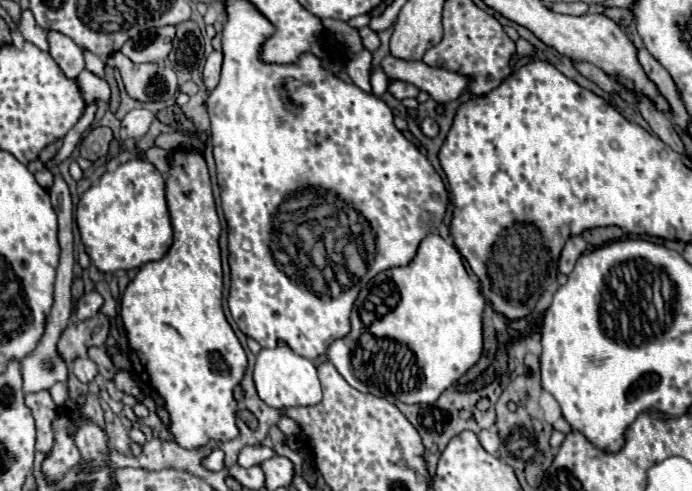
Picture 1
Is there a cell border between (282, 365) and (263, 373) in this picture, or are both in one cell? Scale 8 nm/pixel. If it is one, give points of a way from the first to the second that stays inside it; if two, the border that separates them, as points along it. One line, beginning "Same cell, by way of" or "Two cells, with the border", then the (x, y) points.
Same cell, by way of (272, 364)

